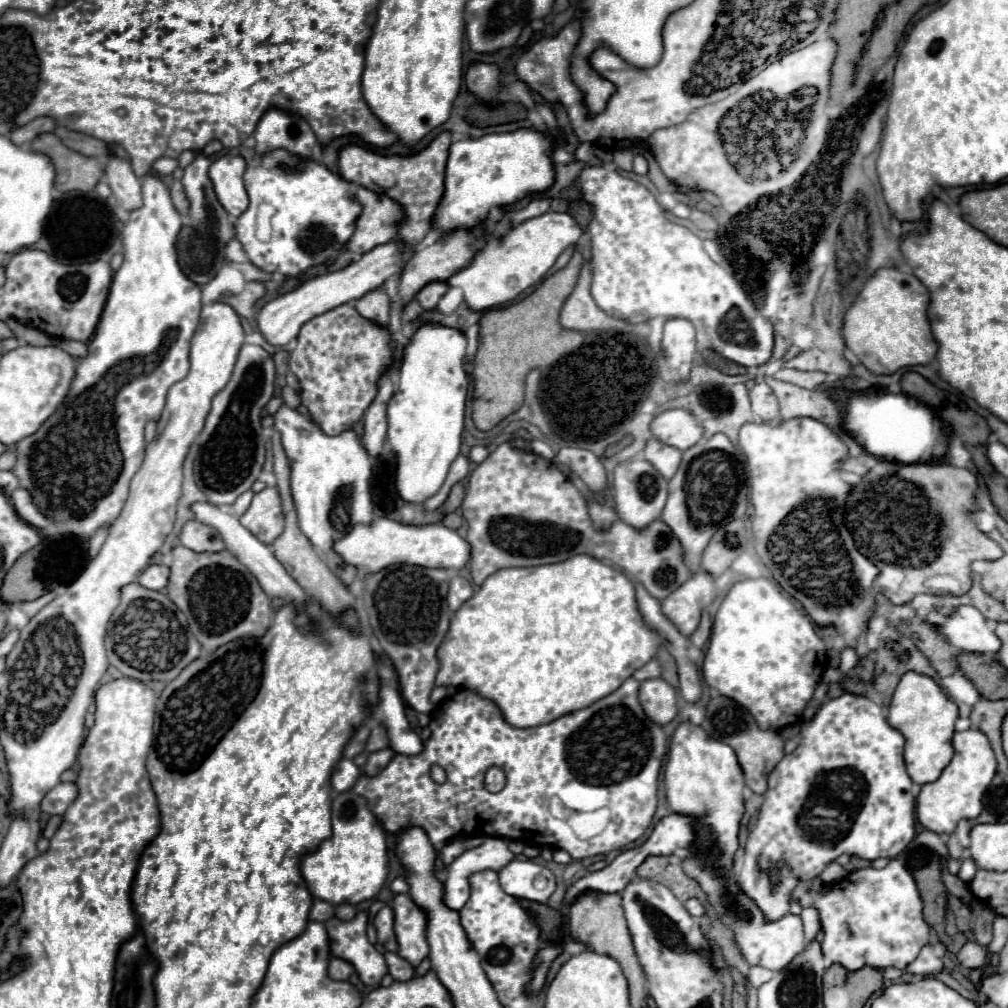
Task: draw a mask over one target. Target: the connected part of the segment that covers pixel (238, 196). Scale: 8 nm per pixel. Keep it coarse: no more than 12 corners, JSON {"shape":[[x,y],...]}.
{"shape":[[245,159],[213,161],[209,179],[223,209],[239,217],[249,205]]}

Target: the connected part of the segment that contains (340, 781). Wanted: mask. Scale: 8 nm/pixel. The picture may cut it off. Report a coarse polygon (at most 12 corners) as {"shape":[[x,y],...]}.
{"shape":[[341,759],[331,777],[337,793],[353,789],[359,773],[351,759]]}

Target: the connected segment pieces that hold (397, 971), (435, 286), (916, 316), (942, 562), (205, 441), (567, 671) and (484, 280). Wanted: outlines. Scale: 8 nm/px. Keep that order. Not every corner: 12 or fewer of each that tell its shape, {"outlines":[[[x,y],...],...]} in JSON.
{"outlines":[[[385,953],[393,979],[413,977],[411,965],[397,953]],[[431,281],[415,295],[423,309],[435,309],[449,285]],[[879,269],[845,315],[845,343],[875,375],[937,355],[929,291]],[[879,461],[847,505],[895,605],[965,595],[1003,549],[977,477]],[[243,345],[197,445],[213,505],[251,489],[265,461],[261,409],[275,363]],[[591,555],[499,569],[435,685],[513,727],[607,697],[657,655]],[[543,213],[449,277],[473,311],[543,279],[583,227]]]}

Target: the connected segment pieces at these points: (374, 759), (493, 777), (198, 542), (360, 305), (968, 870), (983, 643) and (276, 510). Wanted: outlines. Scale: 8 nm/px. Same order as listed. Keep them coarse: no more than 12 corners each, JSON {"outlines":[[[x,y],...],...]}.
{"outlines":[[[389,747],[371,753],[363,771],[377,775],[393,759]],[[491,767],[485,774],[484,785],[489,791],[501,791],[505,773]],[[195,519],[181,531],[181,545],[203,553],[223,551],[221,535]],[[381,289],[367,293],[355,309],[381,327],[389,325],[389,299]],[[973,859],[961,861],[957,873],[961,881],[969,883],[977,873]],[[959,607],[939,633],[967,653],[997,653],[999,637],[975,607]],[[279,491],[255,493],[241,525],[263,543],[285,529]]]}

